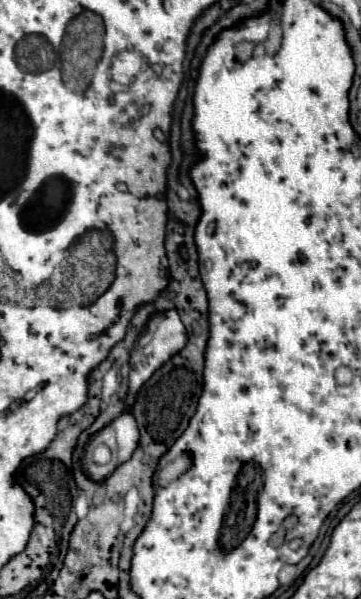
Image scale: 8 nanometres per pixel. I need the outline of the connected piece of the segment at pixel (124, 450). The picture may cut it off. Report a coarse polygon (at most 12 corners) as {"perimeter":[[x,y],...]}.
{"perimeter":[[130,413],[106,425],[114,431],[118,465],[138,445],[138,427]]}

